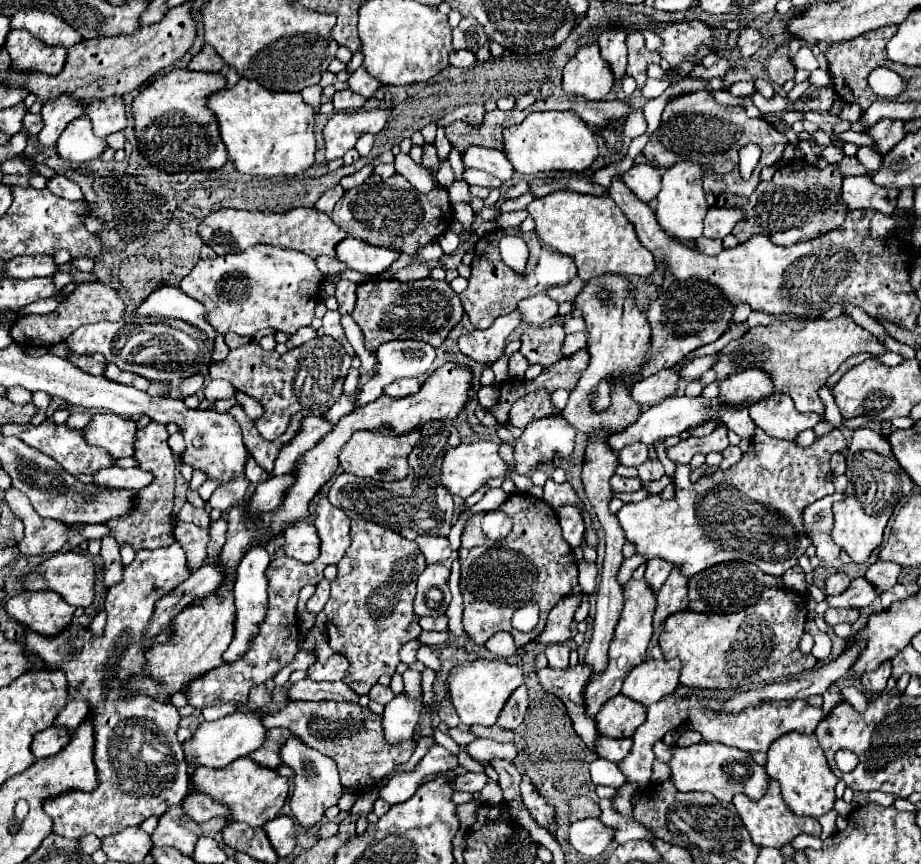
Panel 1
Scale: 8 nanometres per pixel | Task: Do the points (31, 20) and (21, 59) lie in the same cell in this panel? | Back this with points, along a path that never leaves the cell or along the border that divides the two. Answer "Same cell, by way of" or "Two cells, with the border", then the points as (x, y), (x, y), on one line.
Two cells, with the border (11, 30), (26, 29), (26, 31), (29, 31), (40, 41), (47, 43), (50, 47), (60, 46), (67, 50)

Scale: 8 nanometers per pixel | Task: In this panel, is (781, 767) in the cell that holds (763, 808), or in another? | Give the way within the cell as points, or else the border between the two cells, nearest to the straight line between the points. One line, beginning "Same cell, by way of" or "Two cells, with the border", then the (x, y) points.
Two cells, with the border (769, 778), (774, 778), (779, 781), (779, 786), (781, 787), (782, 797), (784, 798), (785, 804), (796, 815), (812, 816), (815, 818), (819, 818)

